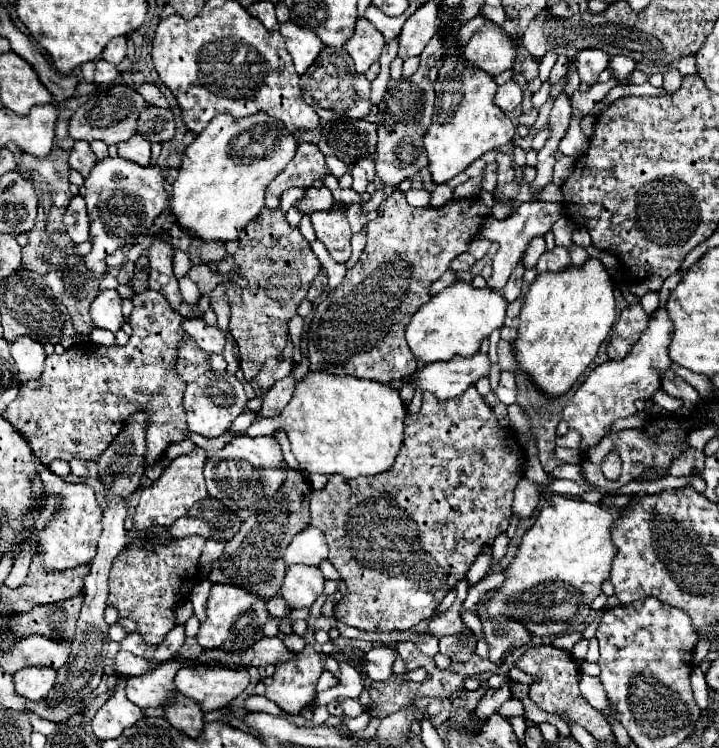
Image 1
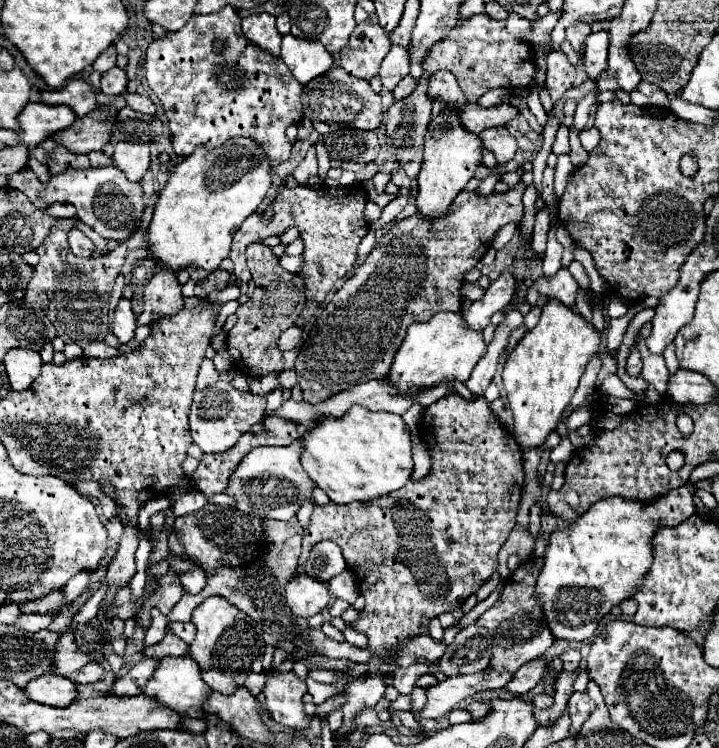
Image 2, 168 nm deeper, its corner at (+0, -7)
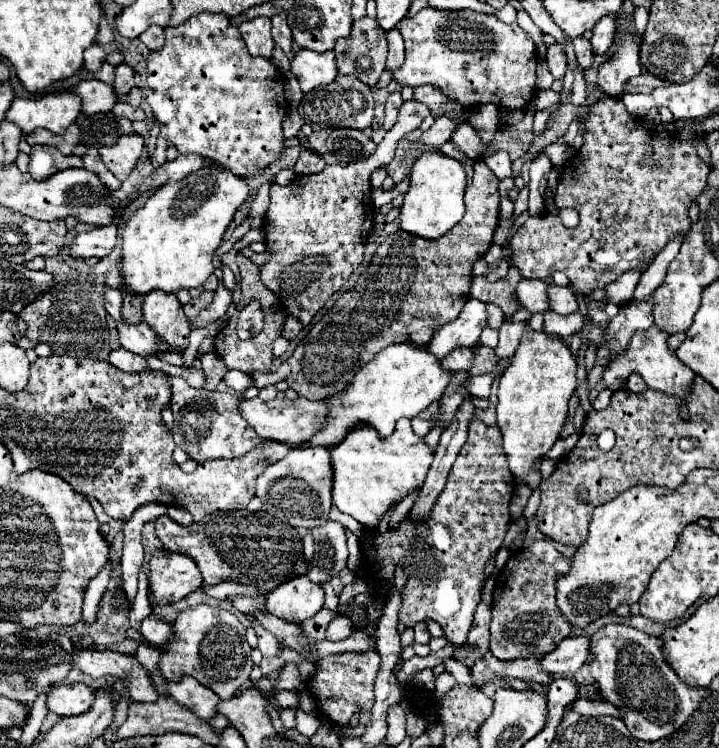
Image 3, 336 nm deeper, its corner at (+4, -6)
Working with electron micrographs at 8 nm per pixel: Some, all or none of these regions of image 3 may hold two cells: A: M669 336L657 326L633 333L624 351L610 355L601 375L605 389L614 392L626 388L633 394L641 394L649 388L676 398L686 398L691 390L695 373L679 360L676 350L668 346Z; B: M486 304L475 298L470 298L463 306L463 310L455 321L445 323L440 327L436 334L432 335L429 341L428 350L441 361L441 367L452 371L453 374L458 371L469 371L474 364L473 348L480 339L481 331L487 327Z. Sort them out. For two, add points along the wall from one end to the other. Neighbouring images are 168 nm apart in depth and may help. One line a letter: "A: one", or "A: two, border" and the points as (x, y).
A: two, border (626, 387), (628, 377), (633, 372), (636, 372), (647, 388)
B: two, border (472, 348), (456, 346), (439, 359)

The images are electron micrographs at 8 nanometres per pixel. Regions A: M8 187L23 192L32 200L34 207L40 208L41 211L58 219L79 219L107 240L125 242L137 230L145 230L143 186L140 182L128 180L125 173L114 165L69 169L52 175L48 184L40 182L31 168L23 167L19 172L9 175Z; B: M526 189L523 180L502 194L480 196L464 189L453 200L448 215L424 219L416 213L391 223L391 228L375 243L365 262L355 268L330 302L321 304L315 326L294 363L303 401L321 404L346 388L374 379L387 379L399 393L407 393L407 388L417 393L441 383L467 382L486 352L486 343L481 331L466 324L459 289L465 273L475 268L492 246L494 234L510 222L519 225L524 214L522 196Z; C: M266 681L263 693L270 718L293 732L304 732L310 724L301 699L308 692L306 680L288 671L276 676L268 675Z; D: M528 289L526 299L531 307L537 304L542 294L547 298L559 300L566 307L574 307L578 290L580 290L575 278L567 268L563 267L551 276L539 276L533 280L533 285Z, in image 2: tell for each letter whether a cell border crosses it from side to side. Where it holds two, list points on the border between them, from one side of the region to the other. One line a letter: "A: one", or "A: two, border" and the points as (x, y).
A: two, border (42, 210), (54, 201), (67, 202), (71, 203), (76, 209), (76, 217)
B: two, border (462, 311), (441, 310), (425, 321), (412, 323), (393, 356), (387, 378)
C: one
D: one

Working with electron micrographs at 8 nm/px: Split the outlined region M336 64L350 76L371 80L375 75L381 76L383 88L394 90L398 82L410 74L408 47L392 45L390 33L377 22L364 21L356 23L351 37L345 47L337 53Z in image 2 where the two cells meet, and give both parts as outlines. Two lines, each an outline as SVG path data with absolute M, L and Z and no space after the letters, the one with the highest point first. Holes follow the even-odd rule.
M377 22L356 23L345 47L337 53L336 64L350 76L371 80L391 49L390 33Z
M391 45L389 53L383 58L378 75L383 88L394 90L398 82L410 74L408 47Z

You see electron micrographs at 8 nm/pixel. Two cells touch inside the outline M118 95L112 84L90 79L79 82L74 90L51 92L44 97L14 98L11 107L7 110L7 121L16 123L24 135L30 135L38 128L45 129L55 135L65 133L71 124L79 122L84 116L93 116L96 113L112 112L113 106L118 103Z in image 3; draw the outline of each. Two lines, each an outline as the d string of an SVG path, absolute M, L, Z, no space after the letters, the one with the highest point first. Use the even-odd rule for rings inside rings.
M94 78L79 82L75 92L82 99L82 117L112 112L119 100L112 84Z
M75 89L58 90L37 99L14 98L5 114L6 120L16 123L24 135L38 128L60 135L81 117L82 99Z

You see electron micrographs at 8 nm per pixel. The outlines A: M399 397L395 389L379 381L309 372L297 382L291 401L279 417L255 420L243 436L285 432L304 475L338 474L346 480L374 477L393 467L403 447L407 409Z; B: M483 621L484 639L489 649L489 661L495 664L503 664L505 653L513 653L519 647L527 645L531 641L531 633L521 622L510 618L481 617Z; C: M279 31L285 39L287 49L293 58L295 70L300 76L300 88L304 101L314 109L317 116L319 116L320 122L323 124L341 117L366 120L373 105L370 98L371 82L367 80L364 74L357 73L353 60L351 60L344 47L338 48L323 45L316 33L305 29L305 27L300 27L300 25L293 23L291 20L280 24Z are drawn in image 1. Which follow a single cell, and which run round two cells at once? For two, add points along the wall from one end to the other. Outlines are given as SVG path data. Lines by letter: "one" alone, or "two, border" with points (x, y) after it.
A: one
B: one
C: two, border (326, 46), (312, 61), (300, 76)

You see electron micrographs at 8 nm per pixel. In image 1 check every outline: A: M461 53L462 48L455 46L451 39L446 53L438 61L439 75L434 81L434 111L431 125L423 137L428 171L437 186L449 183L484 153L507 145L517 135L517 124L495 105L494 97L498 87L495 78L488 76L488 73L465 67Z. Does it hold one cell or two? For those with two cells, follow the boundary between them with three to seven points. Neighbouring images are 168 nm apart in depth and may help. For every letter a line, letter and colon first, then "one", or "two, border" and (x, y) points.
A: one

